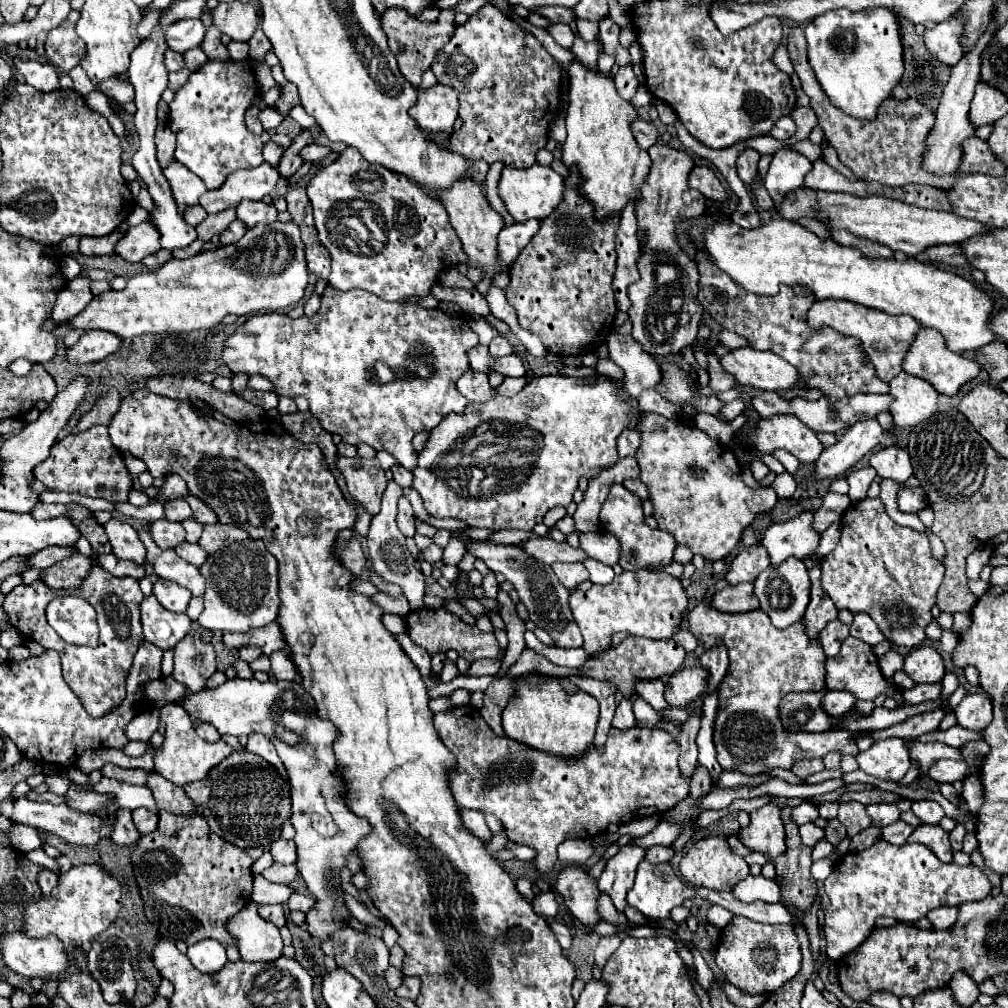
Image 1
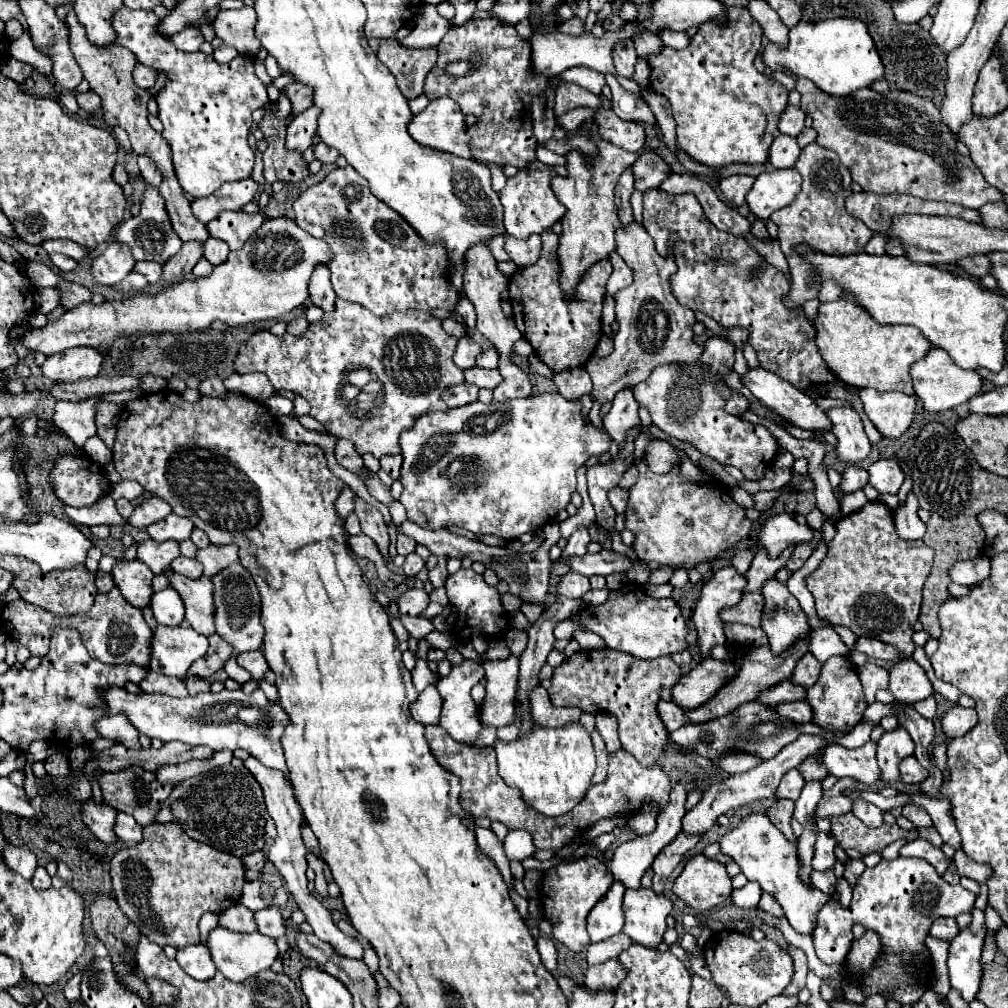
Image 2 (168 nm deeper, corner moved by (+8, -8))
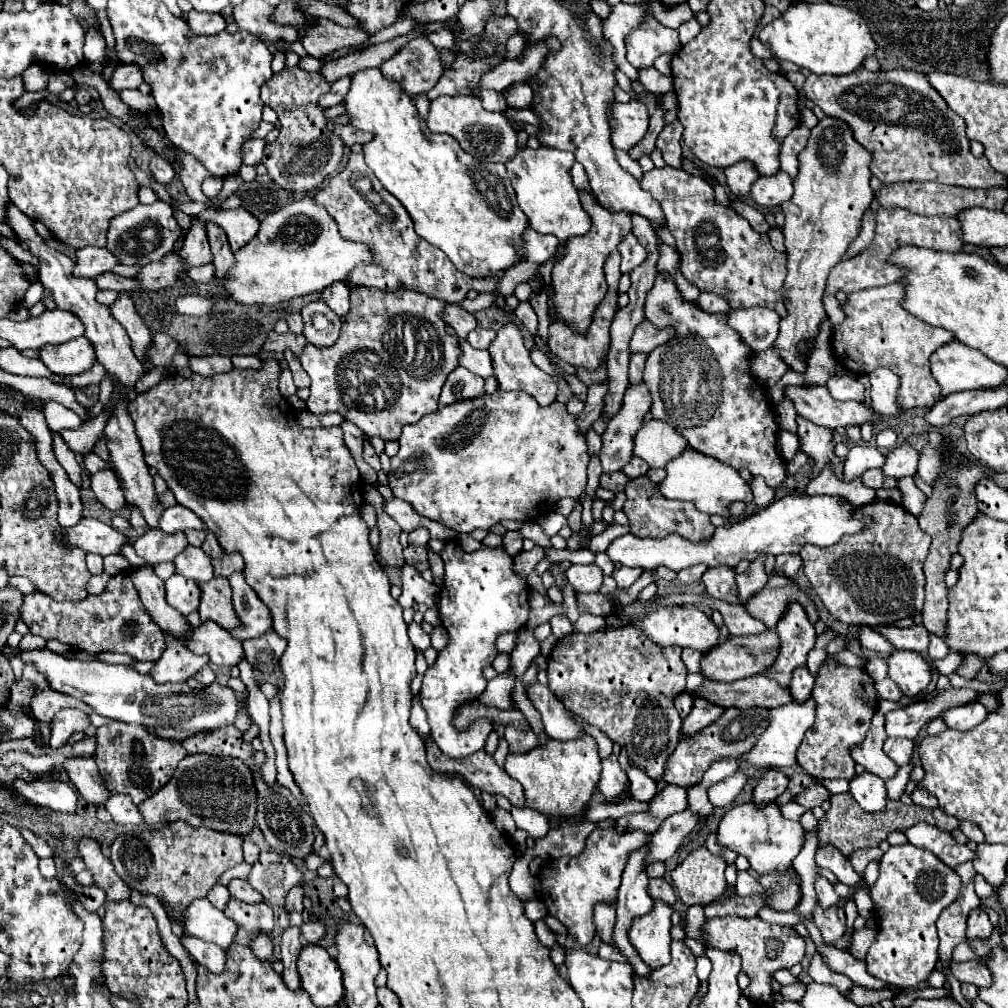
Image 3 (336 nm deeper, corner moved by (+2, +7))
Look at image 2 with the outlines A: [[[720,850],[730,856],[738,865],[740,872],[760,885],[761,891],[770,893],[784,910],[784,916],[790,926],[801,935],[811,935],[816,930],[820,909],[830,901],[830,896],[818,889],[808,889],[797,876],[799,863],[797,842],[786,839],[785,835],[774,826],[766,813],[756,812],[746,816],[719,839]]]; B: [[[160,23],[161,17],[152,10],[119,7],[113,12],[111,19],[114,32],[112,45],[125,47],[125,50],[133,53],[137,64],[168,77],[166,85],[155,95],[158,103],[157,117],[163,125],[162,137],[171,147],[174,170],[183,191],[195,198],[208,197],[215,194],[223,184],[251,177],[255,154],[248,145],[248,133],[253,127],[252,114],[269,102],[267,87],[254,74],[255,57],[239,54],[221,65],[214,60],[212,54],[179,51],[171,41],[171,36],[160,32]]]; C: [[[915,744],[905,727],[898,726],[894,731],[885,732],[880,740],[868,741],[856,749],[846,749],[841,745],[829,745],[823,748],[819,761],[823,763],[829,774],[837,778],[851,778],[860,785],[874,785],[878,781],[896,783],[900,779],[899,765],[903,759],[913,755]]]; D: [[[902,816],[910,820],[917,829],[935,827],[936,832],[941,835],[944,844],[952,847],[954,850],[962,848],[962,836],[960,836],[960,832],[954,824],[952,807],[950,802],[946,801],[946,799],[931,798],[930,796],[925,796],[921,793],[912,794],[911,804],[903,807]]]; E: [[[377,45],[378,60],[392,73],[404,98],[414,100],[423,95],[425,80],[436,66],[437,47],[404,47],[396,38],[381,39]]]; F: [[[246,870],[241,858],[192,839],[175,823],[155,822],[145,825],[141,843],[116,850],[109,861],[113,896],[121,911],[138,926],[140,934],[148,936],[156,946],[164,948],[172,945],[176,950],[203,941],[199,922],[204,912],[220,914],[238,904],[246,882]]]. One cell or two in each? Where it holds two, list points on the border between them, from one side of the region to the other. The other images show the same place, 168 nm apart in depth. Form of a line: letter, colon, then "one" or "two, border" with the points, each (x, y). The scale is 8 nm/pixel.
A: one
B: one
C: two, border (877, 743), (875, 757), (881, 780)
D: two, border (911, 804), (919, 804), (931, 818), (933, 826)
E: one
F: one

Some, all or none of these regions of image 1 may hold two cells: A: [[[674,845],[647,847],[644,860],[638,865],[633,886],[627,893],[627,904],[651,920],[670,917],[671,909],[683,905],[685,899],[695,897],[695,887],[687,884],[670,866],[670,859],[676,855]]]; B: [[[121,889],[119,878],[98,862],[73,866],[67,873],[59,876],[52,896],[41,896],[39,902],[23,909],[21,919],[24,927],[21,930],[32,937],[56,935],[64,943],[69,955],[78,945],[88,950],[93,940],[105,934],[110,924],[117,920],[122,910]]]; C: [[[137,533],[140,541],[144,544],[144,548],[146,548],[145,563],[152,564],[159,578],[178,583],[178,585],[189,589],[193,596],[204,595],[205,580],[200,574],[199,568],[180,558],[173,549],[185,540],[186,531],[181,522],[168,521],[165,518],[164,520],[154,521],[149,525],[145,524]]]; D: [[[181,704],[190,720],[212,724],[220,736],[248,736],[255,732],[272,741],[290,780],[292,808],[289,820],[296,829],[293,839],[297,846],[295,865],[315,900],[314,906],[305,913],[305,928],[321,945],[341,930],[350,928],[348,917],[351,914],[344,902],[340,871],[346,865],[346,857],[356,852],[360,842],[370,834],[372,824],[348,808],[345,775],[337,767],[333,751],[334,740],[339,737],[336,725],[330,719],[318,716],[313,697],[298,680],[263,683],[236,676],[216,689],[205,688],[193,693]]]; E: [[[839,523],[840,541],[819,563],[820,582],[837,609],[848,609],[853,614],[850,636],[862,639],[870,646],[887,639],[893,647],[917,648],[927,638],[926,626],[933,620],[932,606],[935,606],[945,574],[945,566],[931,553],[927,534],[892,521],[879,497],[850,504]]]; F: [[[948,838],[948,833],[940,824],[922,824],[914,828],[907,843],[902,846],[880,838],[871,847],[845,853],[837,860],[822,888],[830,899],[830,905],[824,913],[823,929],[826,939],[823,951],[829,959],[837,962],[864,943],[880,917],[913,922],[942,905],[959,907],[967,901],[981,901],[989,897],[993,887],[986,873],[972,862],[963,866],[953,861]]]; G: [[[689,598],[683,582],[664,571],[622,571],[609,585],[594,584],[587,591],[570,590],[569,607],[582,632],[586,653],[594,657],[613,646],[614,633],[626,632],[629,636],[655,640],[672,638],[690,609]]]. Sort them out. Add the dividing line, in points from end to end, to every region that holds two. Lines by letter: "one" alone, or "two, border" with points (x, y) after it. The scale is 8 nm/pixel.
A: two, border (645, 859), (655, 863), (668, 862)
B: one
C: two, border (149, 525), (151, 538), (162, 548), (172, 548)
D: one
E: two, border (853, 614), (857, 611), (864, 611), (874, 621), (885, 638)
F: two, border (907, 843), (921, 843), (927, 846), (941, 861), (952, 861)
G: one

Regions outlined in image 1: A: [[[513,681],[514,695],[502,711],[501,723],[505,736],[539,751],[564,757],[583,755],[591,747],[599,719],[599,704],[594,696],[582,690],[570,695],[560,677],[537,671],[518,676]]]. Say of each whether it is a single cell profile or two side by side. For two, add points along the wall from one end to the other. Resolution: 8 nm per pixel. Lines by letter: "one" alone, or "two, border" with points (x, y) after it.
A: one

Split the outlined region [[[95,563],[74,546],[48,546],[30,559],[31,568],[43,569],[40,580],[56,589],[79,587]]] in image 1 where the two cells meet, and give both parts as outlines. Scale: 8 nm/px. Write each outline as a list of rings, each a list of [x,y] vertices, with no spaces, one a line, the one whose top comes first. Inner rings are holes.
[[[48,546],[41,551],[37,551],[36,554],[31,554],[31,568],[45,570],[75,553],[78,553],[78,551],[76,551],[74,546]]]
[[[78,552],[43,570],[40,580],[56,589],[76,588],[95,563],[92,558]]]

